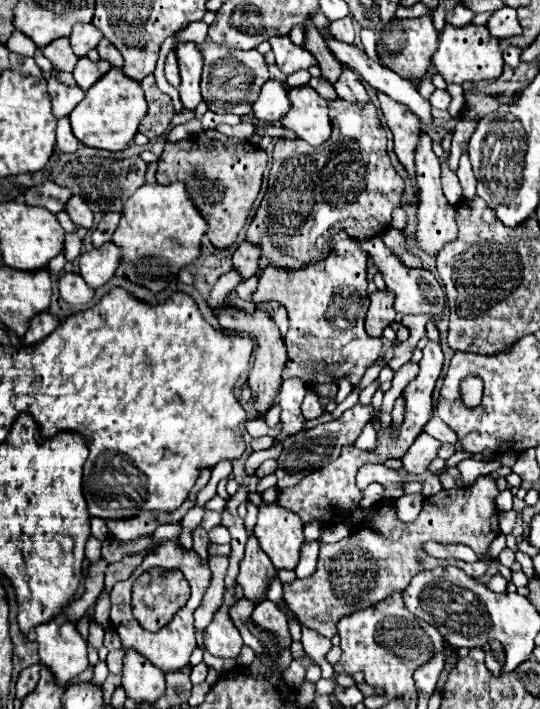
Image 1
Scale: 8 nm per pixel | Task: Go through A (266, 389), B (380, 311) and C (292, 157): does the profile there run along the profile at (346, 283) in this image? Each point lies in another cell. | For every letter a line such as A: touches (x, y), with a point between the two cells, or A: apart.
A: touches (286, 358)
B: touches (364, 321)
C: touches (301, 267)

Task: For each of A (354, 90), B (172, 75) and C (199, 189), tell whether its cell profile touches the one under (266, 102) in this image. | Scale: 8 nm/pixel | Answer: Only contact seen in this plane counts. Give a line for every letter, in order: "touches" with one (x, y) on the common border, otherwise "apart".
A: apart
B: apart
C: apart

